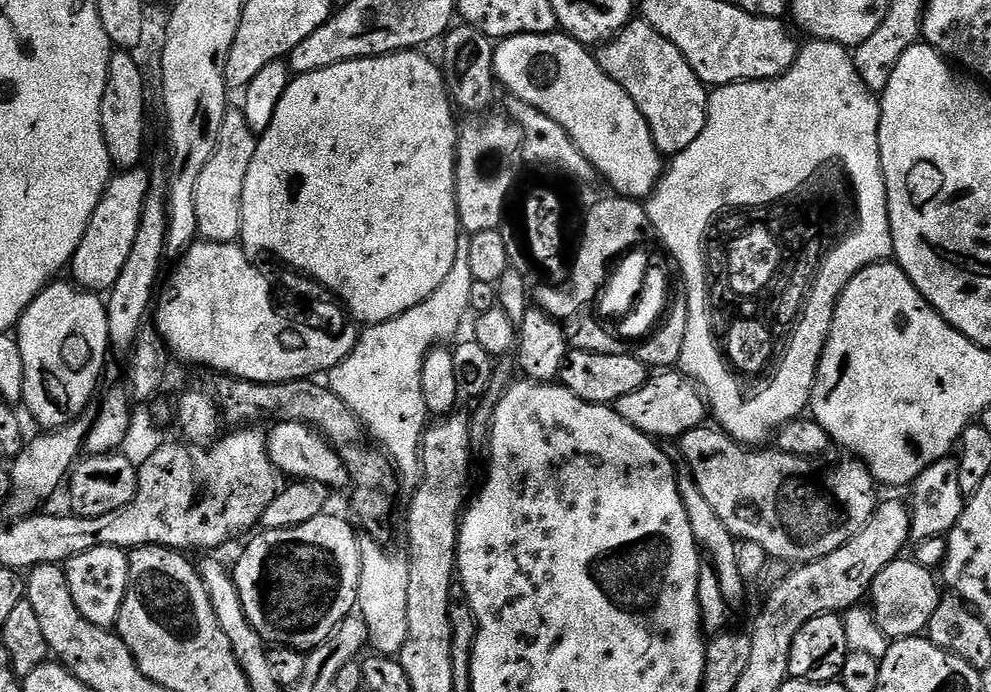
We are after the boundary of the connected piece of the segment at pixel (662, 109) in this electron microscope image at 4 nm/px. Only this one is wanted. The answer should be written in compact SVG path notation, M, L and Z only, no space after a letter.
M633 19L607 44L599 45L595 58L605 74L634 98L634 106L642 110L642 118L646 118L654 142L665 157L678 155L702 134L708 121L709 89L694 74L682 50L662 38L644 19Z

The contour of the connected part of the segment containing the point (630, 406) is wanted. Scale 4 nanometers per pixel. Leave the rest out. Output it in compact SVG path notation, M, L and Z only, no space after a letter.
M664 370L653 375L641 388L634 390L634 394L622 394L622 398L616 400L614 407L619 416L626 418L626 422L634 426L634 430L661 441L675 441L705 423L706 400L695 386L697 385L683 372Z

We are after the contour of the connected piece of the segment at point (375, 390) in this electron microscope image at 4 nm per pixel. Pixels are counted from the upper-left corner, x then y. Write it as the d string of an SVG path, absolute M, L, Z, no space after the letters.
M461 234L458 238L458 254L446 282L430 294L418 306L398 314L394 319L381 324L369 324L361 331L354 350L338 366L334 366L326 374L327 387L332 389L350 410L364 424L364 431L379 447L388 453L405 489L415 490L420 485L420 443L430 424L430 413L426 406L426 398L422 398L422 362L426 354L434 346L443 345L460 328L468 307L472 304L472 288L474 281L470 274L470 235Z

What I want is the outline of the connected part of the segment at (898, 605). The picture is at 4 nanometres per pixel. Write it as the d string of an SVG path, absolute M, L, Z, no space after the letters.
M898 558L894 562L890 562L886 566L886 570L882 570L882 574L878 574L878 578L874 578L870 593L870 607L876 613L878 626L889 638L921 635L927 629L930 618L934 618L934 610L938 610L938 602L942 599L941 585L938 580L938 585L936 585L936 580L932 577L934 576L933 569L924 568L915 558L904 559Z

